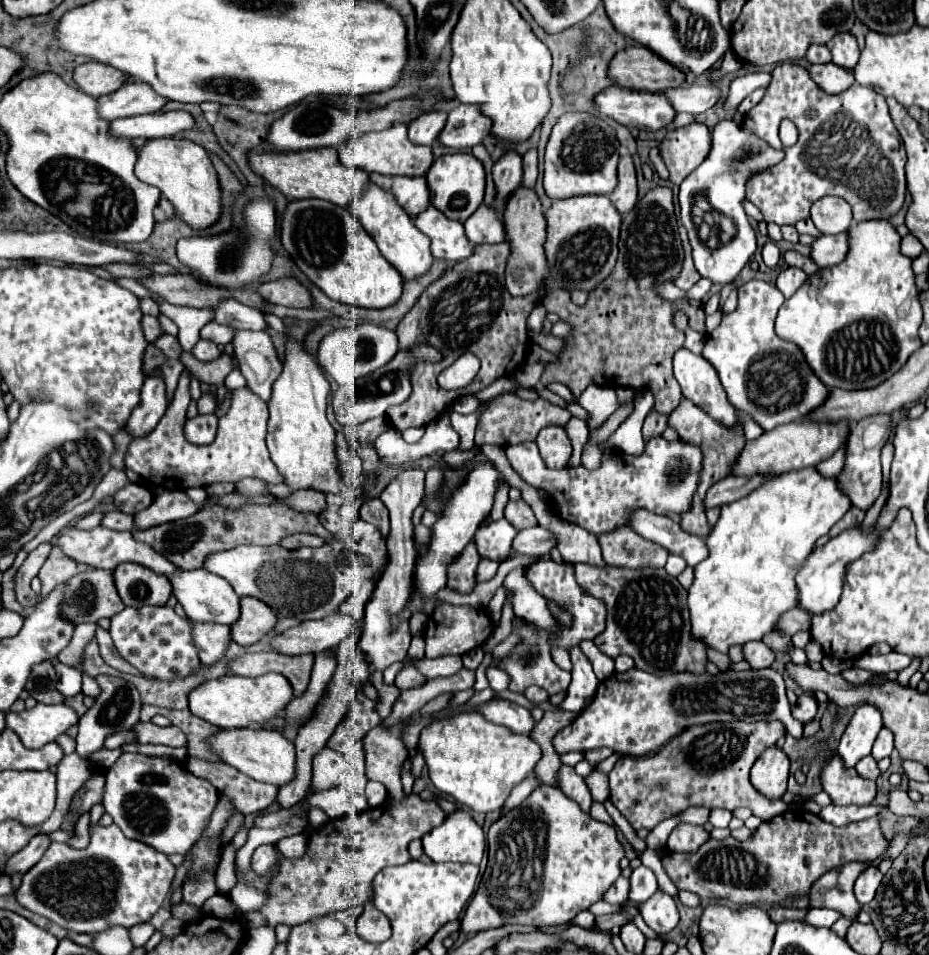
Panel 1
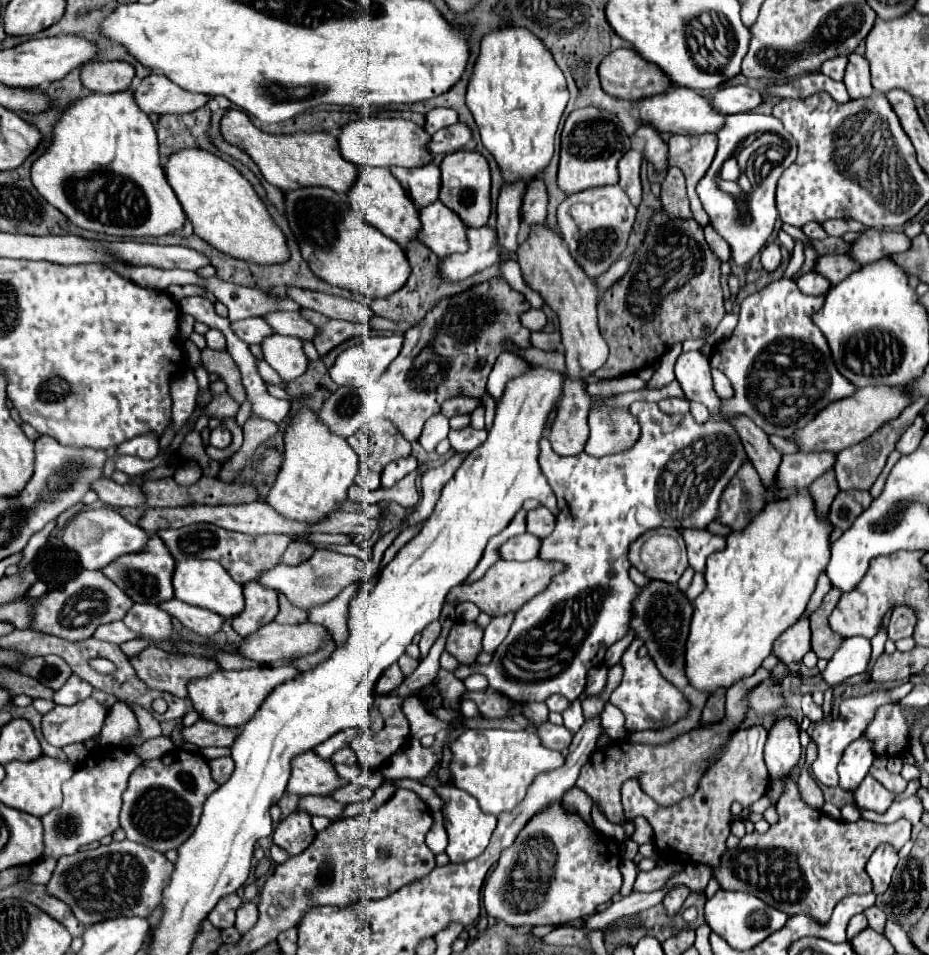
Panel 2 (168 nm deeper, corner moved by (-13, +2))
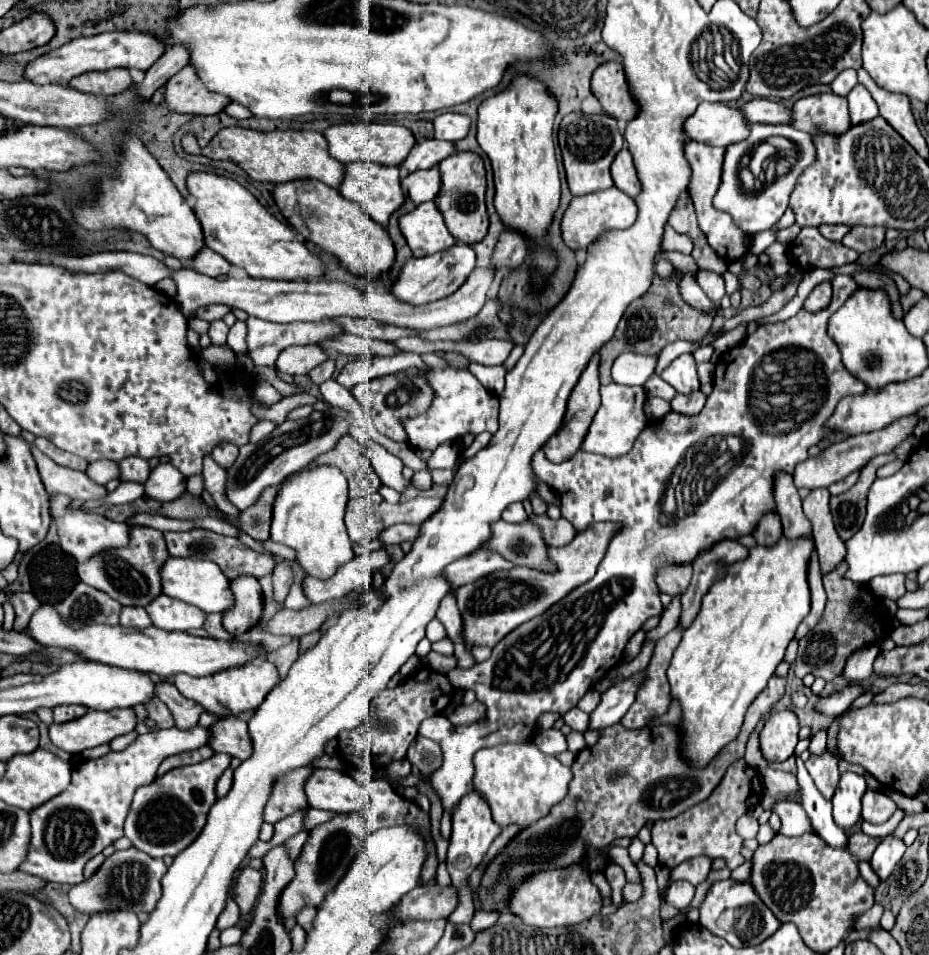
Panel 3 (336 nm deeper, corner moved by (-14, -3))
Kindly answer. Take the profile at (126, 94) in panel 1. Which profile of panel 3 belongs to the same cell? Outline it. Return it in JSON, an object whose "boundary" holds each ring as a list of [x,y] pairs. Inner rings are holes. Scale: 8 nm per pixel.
{"boundary":[[[182,68],[178,74],[168,78],[164,84],[164,104],[178,114],[194,114],[208,116],[218,114],[230,100],[216,92],[206,92],[204,84],[196,80],[196,72],[192,68]]]}

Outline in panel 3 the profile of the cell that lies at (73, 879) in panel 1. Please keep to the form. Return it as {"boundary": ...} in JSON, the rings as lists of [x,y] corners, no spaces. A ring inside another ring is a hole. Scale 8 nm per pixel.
{"boundary":[[[134,846],[128,850],[116,850],[90,878],[84,878],[80,884],[74,884],[68,890],[68,900],[82,914],[100,914],[114,910],[128,910],[134,914],[152,912],[162,896],[160,880],[164,872],[164,860],[152,858]]]}

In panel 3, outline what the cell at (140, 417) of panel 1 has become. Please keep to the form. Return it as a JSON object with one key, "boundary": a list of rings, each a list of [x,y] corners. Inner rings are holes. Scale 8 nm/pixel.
{"boundary":[[[128,456],[120,462],[120,478],[122,480],[134,480],[134,482],[146,482],[150,474],[148,460],[142,460],[140,456]]]}

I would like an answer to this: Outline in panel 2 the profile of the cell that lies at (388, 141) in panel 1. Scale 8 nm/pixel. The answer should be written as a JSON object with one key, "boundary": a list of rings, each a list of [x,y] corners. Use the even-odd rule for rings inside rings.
{"boundary":[[[369,117],[351,121],[341,127],[339,133],[339,151],[343,159],[357,167],[423,167],[431,163],[431,153],[425,149],[429,135],[423,127],[415,125],[407,119],[383,119],[383,117]]]}

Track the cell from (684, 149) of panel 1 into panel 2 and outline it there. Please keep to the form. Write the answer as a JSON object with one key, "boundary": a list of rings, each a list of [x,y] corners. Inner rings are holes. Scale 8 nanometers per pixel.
{"boundary":[[[671,135],[669,145],[669,165],[675,165],[683,171],[687,179],[687,195],[691,201],[691,211],[695,221],[705,227],[709,225],[709,215],[703,211],[701,201],[695,193],[697,183],[707,173],[715,151],[717,151],[717,135]]]}

